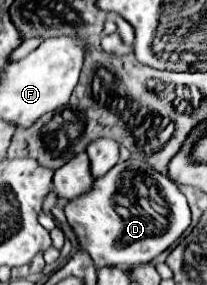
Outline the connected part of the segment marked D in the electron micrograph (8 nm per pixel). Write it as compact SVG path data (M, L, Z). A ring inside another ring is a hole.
M139 159L117 163L109 175L97 179L89 195L69 201L65 215L77 233L79 245L93 257L97 269L151 263L159 253L169 249L191 223L191 211L179 187L167 175Z

